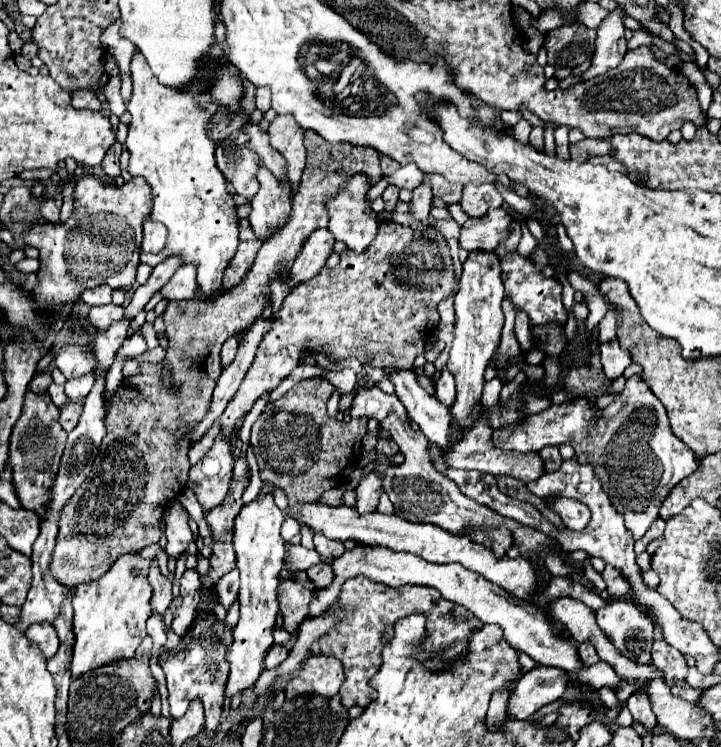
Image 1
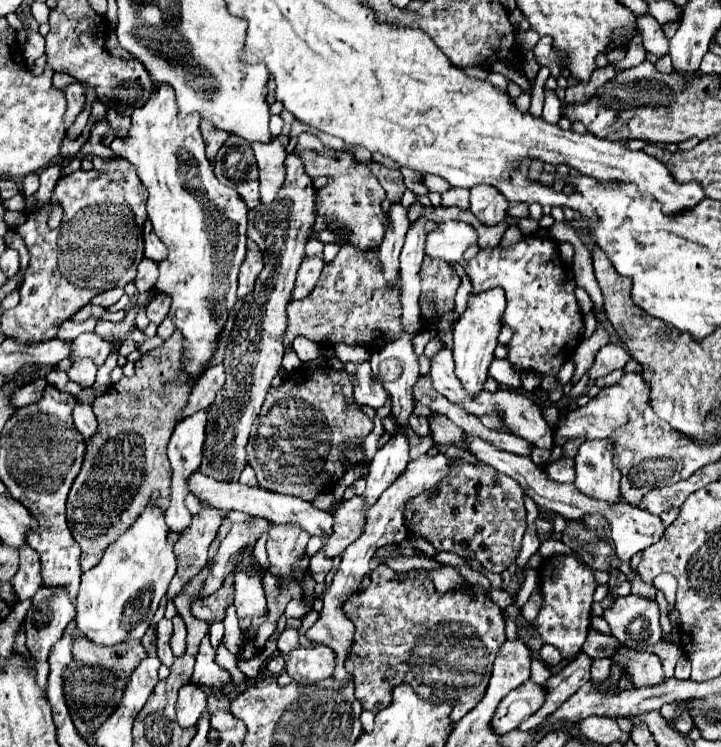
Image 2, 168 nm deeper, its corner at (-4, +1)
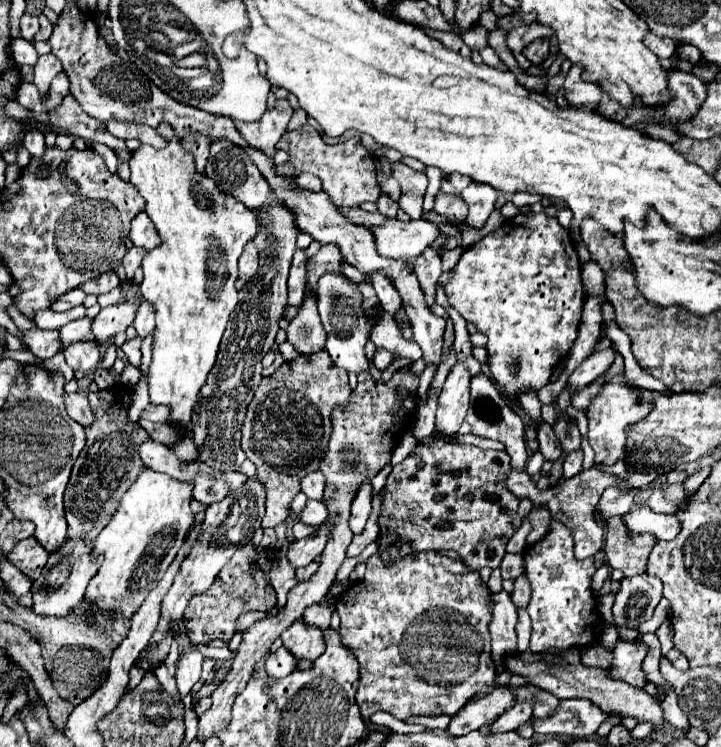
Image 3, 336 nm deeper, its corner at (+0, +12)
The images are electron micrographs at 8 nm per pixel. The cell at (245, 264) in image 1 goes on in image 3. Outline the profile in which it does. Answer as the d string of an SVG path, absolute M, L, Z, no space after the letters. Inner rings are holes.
M252 242L246 244L246 248L244 248L242 256L240 256L238 268L240 268L238 286L244 286L256 274L256 268L258 268L258 252L256 252L256 246Z

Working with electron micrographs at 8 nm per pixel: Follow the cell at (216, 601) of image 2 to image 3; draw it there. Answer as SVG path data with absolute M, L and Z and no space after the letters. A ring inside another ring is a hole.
M250 542L238 548L230 562L220 570L220 576L212 584L212 588L208 588L208 592L202 592L200 596L192 596L192 600L188 602L184 620L192 644L208 642L212 638L228 642L236 632L236 620L240 614L250 610L272 610L276 606L276 592L270 586L266 586L262 572L256 570L254 578L250 574L250 558L254 556L254 550L256 546L252 546Z

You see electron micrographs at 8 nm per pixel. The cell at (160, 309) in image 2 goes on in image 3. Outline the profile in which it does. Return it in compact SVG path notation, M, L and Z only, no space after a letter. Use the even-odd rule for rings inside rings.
M142 298L140 306L138 306L138 312L136 312L136 320L134 320L134 326L136 326L136 332L138 336L146 336L154 330L154 318L156 318L156 312L154 312L154 306Z

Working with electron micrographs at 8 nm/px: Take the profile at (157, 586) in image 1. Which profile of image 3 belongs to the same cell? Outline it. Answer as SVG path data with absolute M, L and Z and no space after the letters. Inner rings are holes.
M160 664L156 670L154 670L154 674L156 674L156 678L158 678L158 682L166 688L166 692L168 694L172 694L172 696L176 696L176 686L174 686L174 678L170 676L170 672L168 672L168 668L166 668L166 664Z

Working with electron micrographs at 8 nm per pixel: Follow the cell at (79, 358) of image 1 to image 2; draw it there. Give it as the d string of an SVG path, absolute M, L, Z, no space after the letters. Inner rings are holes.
M82 333L74 339L74 353L72 359L92 359L98 367L106 361L106 357L112 353L112 343L108 339L100 339L96 333Z

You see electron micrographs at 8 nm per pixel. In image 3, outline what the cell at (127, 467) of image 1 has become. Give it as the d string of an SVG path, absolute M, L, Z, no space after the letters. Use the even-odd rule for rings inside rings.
M106 388L90 392L88 398L96 418L94 424L86 428L86 446L72 468L70 482L64 492L64 510L68 520L68 536L82 538L86 546L92 548L100 530L114 516L124 492L146 468L138 450L150 436L138 422L128 420L128 410L132 404L130 388Z

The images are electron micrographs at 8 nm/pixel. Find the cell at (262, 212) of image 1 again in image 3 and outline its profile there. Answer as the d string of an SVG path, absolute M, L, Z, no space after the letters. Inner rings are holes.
M278 100L272 110L266 110L260 122L256 124L236 124L242 138L248 142L250 148L264 152L268 158L274 158L276 144L286 132L286 126L294 114L288 100Z

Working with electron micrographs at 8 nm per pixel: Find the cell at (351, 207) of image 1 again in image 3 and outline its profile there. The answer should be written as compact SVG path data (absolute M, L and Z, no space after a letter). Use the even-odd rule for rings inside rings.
M304 124L298 130L286 132L280 138L278 148L286 150L290 162L300 172L310 172L322 180L322 190L336 200L336 204L344 208L360 208L362 202L376 202L380 196L380 188L376 184L376 168L372 154L360 144L360 138L350 138L344 144L326 144L322 136L310 126Z

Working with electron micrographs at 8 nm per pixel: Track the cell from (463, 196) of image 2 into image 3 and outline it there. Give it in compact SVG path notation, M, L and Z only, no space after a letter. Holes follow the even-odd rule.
M438 194L434 210L452 222L462 222L468 212L468 204L458 194Z

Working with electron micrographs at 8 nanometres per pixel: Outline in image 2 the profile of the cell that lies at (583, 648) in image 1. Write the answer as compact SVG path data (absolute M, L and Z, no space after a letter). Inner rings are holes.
M580 653L560 673L552 675L544 683L544 687L548 687L548 699L544 701L544 707L540 707L536 715L528 717L518 729L520 731L536 729L548 715L552 715L568 697L572 697L588 681L590 681L590 657L586 653Z

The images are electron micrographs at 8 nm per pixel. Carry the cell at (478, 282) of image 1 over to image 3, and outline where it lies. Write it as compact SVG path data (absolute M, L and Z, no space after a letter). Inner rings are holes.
M456 362L456 366L450 370L444 390L438 398L436 410L436 430L434 434L452 436L458 432L460 424L464 422L466 410L470 408L470 378L464 362Z

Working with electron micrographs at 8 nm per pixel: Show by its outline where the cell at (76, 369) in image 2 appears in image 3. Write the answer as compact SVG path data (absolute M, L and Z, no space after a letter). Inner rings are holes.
M80 342L80 344L70 344L64 348L64 356L70 368L80 370L84 374L94 372L98 362L100 362L100 350L92 342Z

